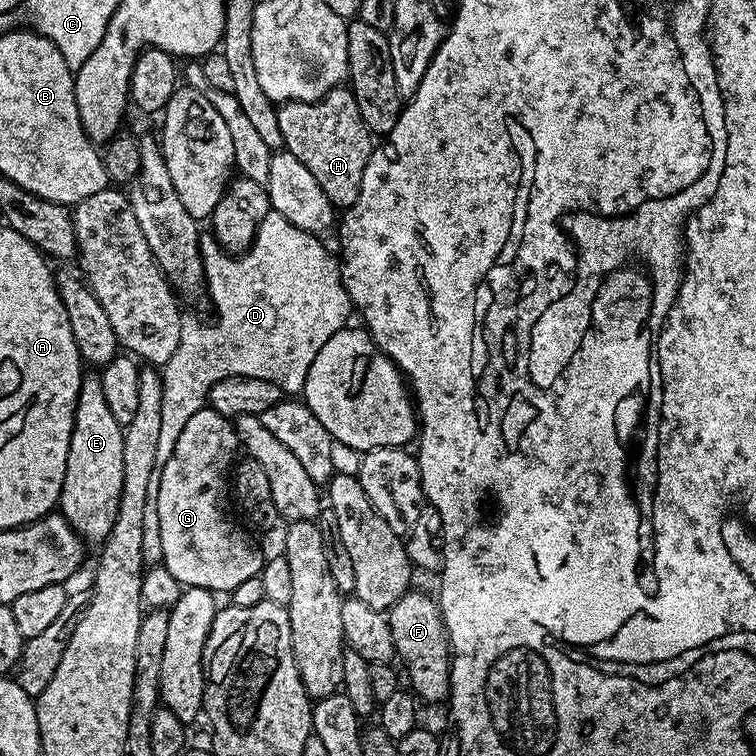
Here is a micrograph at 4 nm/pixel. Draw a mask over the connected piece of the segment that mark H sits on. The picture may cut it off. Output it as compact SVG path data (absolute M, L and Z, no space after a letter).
M351 87L330 90L314 102L289 100L279 105L276 113L286 151L294 154L294 158L314 174L332 205L340 210L349 208L362 190L362 174L374 147L373 133L368 131L366 122L362 122L362 114L358 114L358 102Z

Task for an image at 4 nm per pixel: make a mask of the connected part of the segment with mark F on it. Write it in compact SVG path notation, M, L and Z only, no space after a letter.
M409 590L405 592L404 596L399 601L397 601L396 604L391 605L391 607L387 609L386 615L388 617L388 622L390 624L390 634L394 636L394 646L396 647L396 654L399 663L401 662L404 663L405 673L403 672L403 675L406 677L406 680L407 680L406 675L408 675L408 680L410 683L412 683L412 685L410 685L411 691L415 693L415 695L419 697L421 701L429 700L429 702L432 704L438 703L439 700L447 701L449 699L450 689L452 686L452 662L450 659L450 645L448 643L448 631L444 629L444 619L440 617L439 603L437 603L437 601L433 599L433 597L431 600L431 598L428 597L427 594L424 592L415 592L415 590Z

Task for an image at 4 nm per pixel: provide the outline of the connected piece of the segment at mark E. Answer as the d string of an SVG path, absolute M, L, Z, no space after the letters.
M85 375L80 381L78 402L74 410L74 430L70 434L70 450L66 454L66 474L60 491L59 515L68 519L68 524L76 531L85 545L99 546L114 527L114 518L118 518L118 498L122 496L122 438L124 430L110 414L106 406L106 394L102 394L102 382L99 375Z

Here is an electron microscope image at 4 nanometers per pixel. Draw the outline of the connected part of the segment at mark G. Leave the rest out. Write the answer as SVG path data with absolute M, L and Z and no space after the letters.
M201 406L197 412L190 414L190 418L186 422L182 431L175 433L172 444L172 453L167 453L166 459L163 461L162 467L158 472L158 479L154 484L154 522L156 518L156 528L160 531L160 556L159 559L166 566L166 570L170 570L170 574L174 574L174 578L178 578L178 582L182 586L189 588L205 588L206 591L213 594L230 594L238 586L242 586L242 582L246 582L246 578L254 578L260 575L260 570L264 566L265 557L260 556L260 552L256 548L248 548L248 536L231 520L230 517L224 516L224 492L226 496L226 485L230 480L230 469L233 467L234 461L237 459L238 441L236 439L236 429L233 421L227 416L218 414L210 406Z

